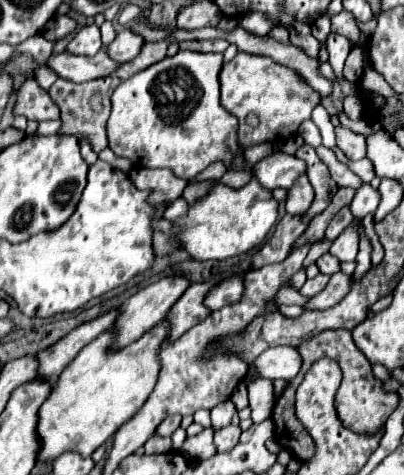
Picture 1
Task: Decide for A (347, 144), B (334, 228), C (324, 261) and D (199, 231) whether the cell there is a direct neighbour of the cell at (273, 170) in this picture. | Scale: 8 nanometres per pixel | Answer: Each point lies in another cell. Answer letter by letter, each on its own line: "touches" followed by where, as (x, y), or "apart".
A: apart
B: apart
C: apart
D: touches (261, 183)

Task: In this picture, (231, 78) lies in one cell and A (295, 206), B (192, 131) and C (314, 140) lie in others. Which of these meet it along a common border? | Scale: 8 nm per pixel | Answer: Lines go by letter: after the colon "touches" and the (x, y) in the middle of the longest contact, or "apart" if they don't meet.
A: apart
B: touches (229, 113)
C: touches (301, 123)

